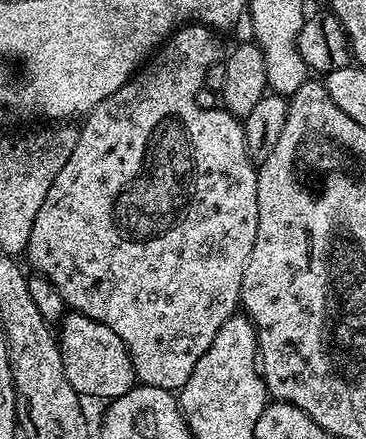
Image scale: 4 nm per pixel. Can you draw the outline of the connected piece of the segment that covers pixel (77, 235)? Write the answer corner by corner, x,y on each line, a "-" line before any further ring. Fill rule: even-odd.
186,24
181,29
174,30
164,45
152,55
148,65
138,70
123,84
123,88
107,96
107,100
89,111
84,119
85,127
80,127
77,147
75,152
71,152
71,160
67,160
67,164
63,164
63,172
55,176
47,192
47,200
43,200
43,208
39,208
35,216
27,247
29,262
34,266
32,269
55,286
70,311
91,320
99,320
99,324
107,324
107,328
111,328
111,332
115,332
115,336
123,340
123,344
129,349
138,383
174,392
180,391
181,387
187,384
195,364
199,364
199,356
203,356
203,352
211,348
215,332
219,332
219,328
227,324
232,314
238,313
243,268
251,256
259,224
258,167
247,152
242,119
236,118
224,108
204,110
195,105
195,92
199,92
199,88
205,84
209,69
218,65
223,58
221,42
217,38
220,38
218,31
200,24

